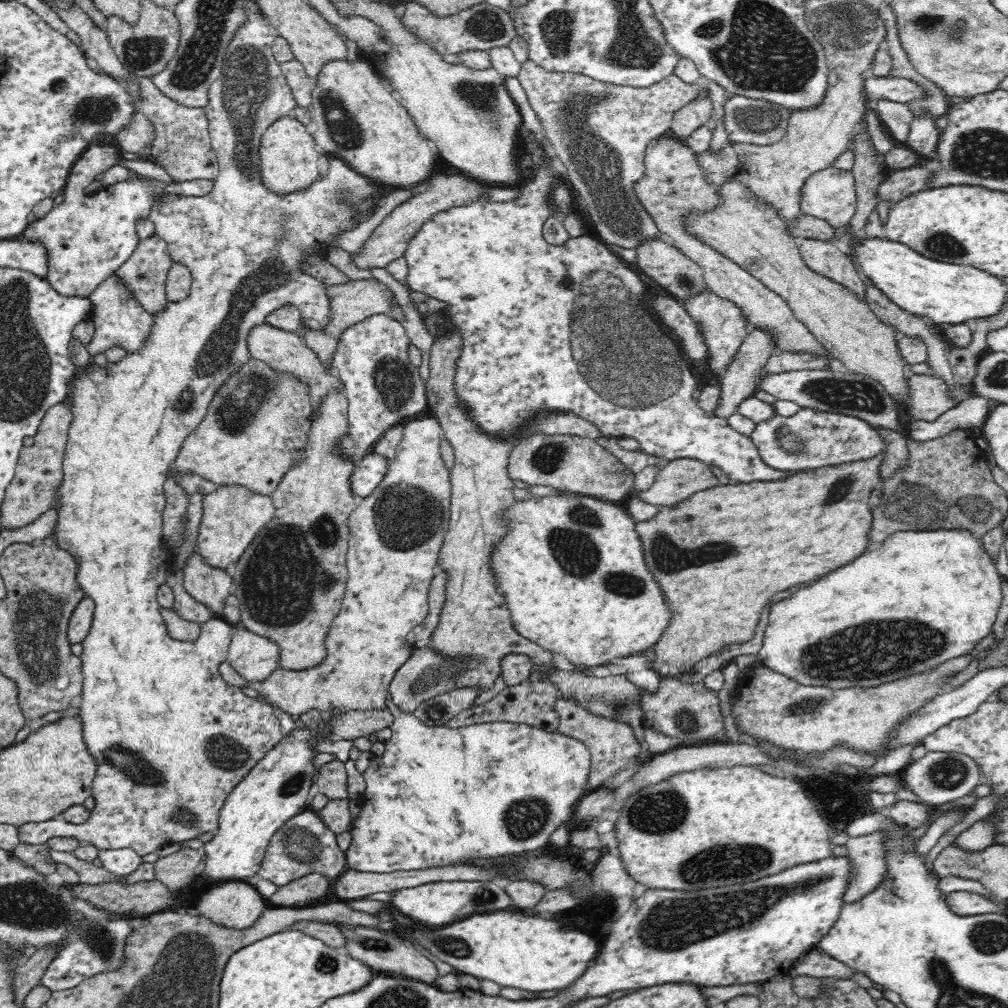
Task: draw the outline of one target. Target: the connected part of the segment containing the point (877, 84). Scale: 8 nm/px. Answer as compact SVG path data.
M871 77L864 80L865 100L888 100L909 103L924 95L922 89L912 81L899 77Z

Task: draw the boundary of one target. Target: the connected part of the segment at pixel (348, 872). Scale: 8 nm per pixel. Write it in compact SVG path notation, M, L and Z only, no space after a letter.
M446 866L446 868L430 868L430 870L416 870L416 872L362 872L347 868L342 874L339 874L330 886L330 894L334 900L348 900L352 902L355 899L361 899L369 894L376 894L376 892L389 892L400 890L403 888L414 888L420 884L428 884L428 882L440 882L440 880L492 880L496 874L488 874L482 872L478 868L468 868L468 866Z

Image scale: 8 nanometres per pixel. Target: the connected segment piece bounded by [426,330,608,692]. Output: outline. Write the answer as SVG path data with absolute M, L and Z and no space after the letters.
M454 331L448 332L440 338L436 338L435 343L431 348L429 368L430 377L426 384L426 394L428 395L428 407L434 410L436 419L441 428L445 430L445 438L450 441L454 447L455 462L450 470L450 478L452 484L451 497L451 518L449 520L448 530L444 533L442 546L438 551L437 571L445 573L445 601L441 610L439 623L436 625L432 636L430 637L430 644L432 650L441 654L444 658L449 660L473 660L475 665L460 671L454 681L456 689L464 687L474 687L481 691L488 691L494 682L502 676L502 659L510 654L523 654L528 656L532 663L531 674L538 676L546 672L553 672L557 667L554 663L554 653L542 648L539 644L526 639L516 632L516 629L511 623L511 618L506 608L503 596L496 592L495 580L492 576L492 569L489 568L490 560L492 560L492 549L495 544L499 542L499 538L506 532L507 522L501 518L501 512L510 504L514 504L514 497L512 495L512 478L508 473L507 467L512 448L519 444L519 442L526 437L534 434L548 434L554 436L556 434L572 434L575 436L582 436L589 440L598 441L600 439L608 438L601 433L600 428L597 428L592 422L572 413L568 412L550 412L549 414L538 414L538 420L532 420L533 424L520 435L508 441L498 441L494 437L488 437L488 434L482 433L482 430L476 427L476 424L467 415L467 409L464 405L459 403L453 391L453 376L455 373L456 359L460 356L462 350L462 340L459 334Z

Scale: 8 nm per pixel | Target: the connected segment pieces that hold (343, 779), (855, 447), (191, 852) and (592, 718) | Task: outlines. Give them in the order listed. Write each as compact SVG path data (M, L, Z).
M337 759L323 764L315 786L316 791L322 792L331 800L350 800L346 762Z
M802 408L791 417L774 416L757 425L750 437L762 460L781 471L806 471L874 459L884 450L875 428L855 416Z
M182 847L154 862L156 878L171 891L191 889L192 882L201 871L202 851L190 847Z
M566 695L560 696L555 704L556 712L560 717L558 731L570 735L580 741L584 741L590 753L592 753L592 766L588 774L588 783L595 788L600 788L611 780L620 770L627 768L640 754L640 744L632 725L620 719L612 719L590 711L588 707L579 704L575 698L567 698Z

